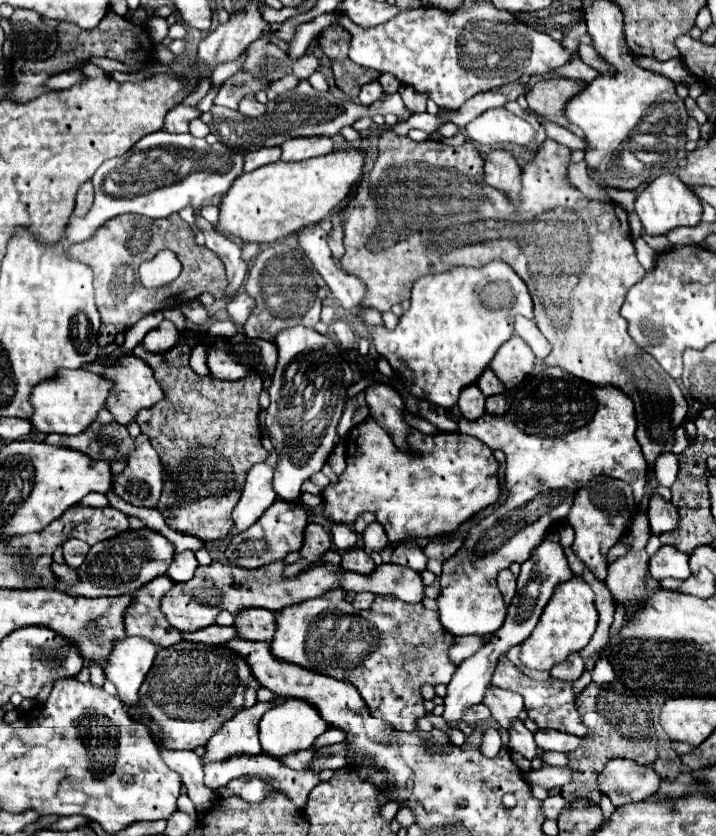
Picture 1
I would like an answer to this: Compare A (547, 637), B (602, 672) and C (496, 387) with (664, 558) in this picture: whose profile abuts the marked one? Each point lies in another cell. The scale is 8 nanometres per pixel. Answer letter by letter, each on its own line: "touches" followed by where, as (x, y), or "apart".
A: apart
B: apart
C: apart

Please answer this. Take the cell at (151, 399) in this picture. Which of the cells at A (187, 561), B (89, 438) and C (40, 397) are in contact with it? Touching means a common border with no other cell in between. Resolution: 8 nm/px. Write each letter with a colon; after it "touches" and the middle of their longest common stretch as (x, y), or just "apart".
A: apart
B: touches (114, 417)
C: touches (110, 390)

